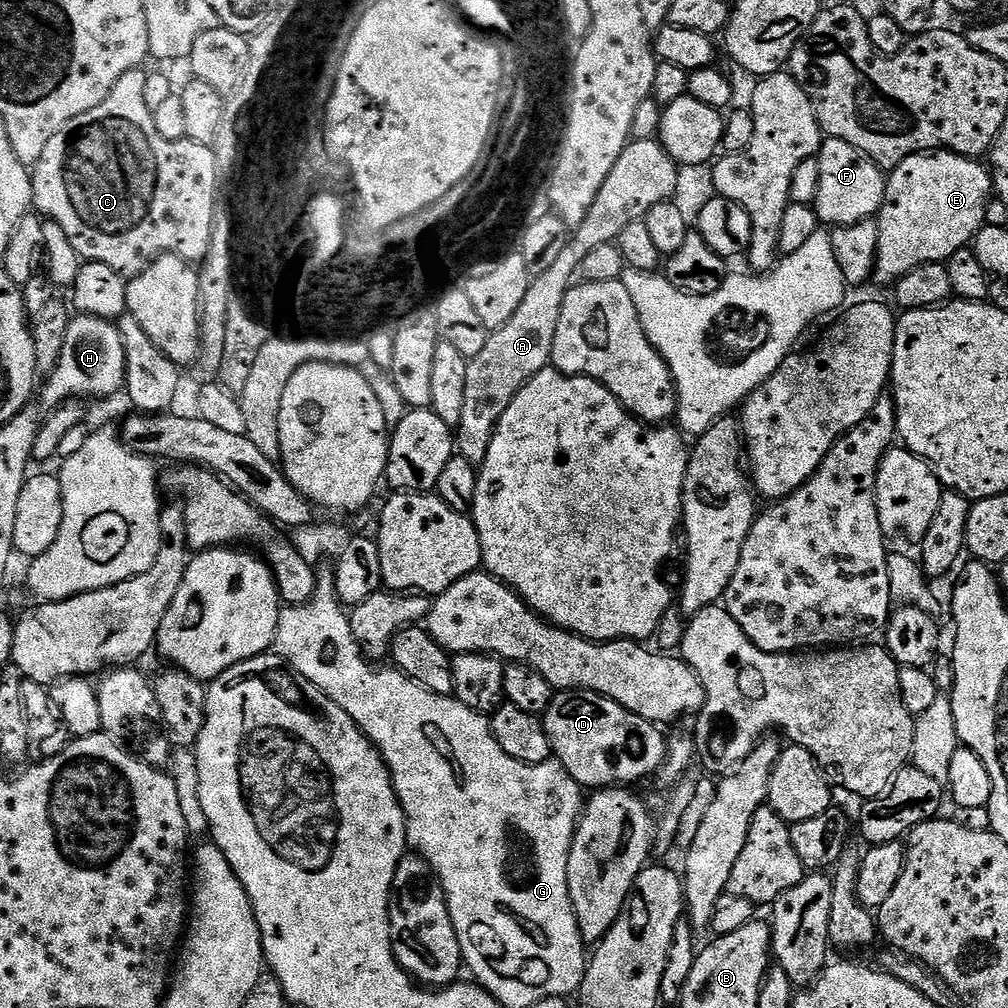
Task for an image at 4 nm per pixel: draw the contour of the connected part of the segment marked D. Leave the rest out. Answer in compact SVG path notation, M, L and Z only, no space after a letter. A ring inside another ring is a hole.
M560 690L553 695L552 701L550 702L550 706L548 707L548 711L544 713L543 717L544 729L546 730L546 734L550 738L550 746L552 747L552 755L555 759L560 763L564 769L569 772L570 775L576 779L576 783L583 786L588 790L599 790L602 788L610 788L613 786L636 786L632 784L636 784L639 780L644 780L647 776L652 776L661 771L664 767L665 760L668 759L668 746L669 741L664 740L664 736L659 727L657 725L651 724L649 720L646 718L642 718L638 714L634 714L630 710L626 710L621 704L618 702L614 702L610 698L606 698L602 694L598 694L597 692L581 692L579 690Z

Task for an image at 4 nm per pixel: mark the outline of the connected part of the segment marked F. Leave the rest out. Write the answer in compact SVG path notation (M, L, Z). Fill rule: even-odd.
M825 139L820 145L818 159L820 182L814 207L821 225L857 224L863 220L873 219L884 207L885 173L870 157L850 146L850 142Z

